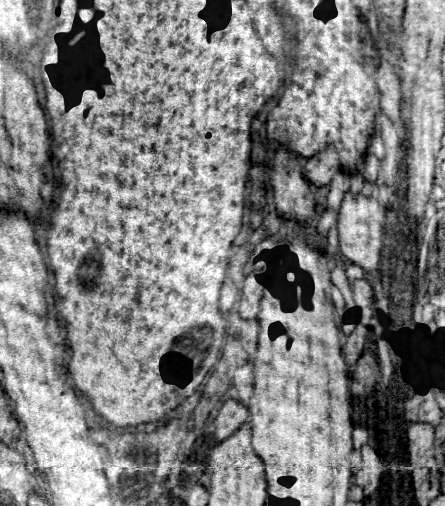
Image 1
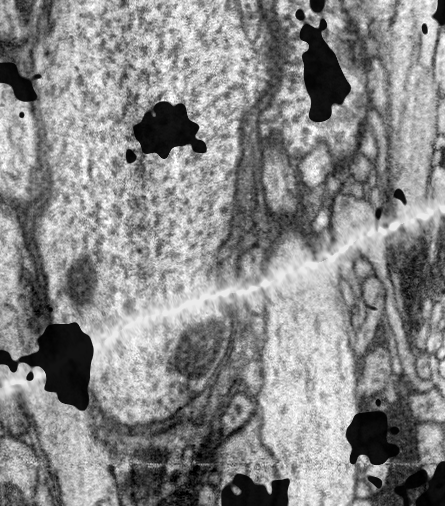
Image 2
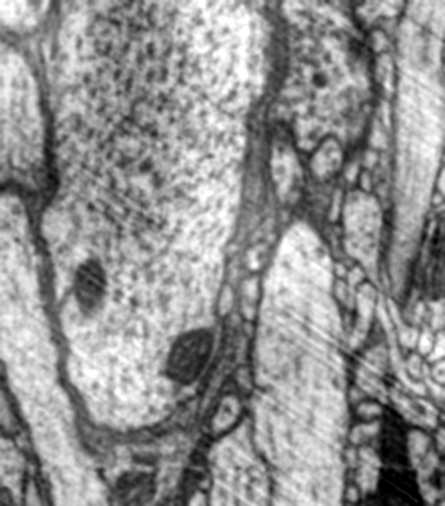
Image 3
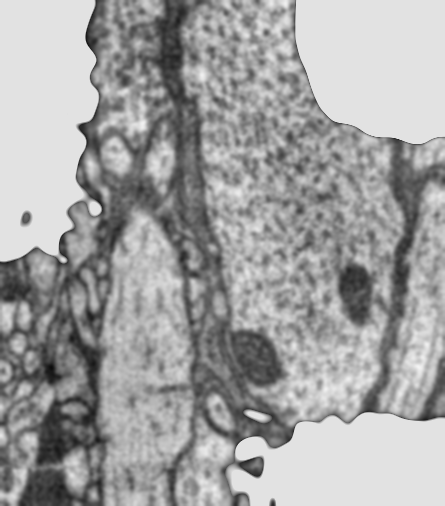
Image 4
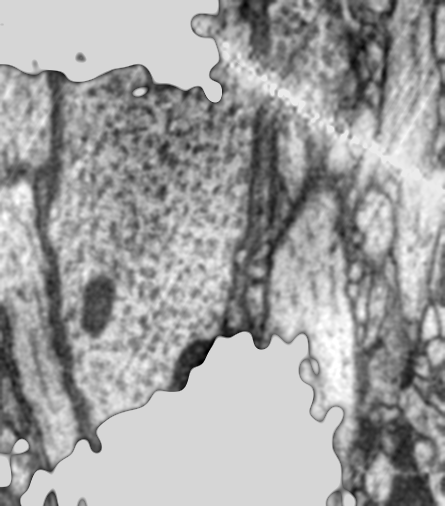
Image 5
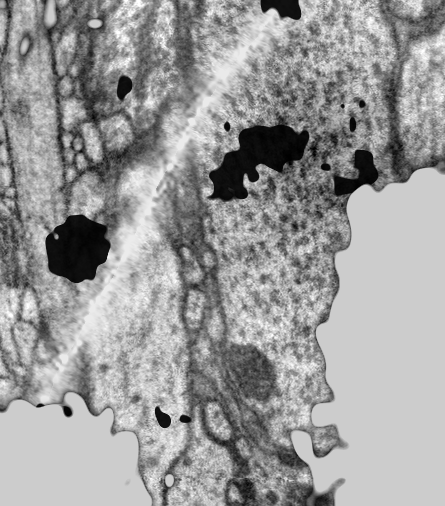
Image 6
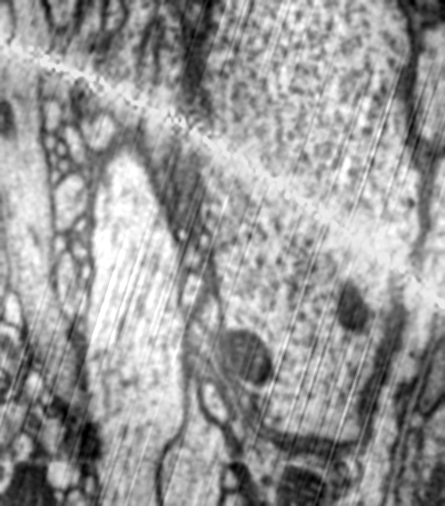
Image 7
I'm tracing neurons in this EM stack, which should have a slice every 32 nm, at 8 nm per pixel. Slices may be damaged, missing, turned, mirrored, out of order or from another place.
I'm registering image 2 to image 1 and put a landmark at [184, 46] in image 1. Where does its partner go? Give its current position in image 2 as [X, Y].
[175, 50]

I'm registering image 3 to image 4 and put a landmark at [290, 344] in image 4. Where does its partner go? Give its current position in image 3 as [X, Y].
[154, 344]

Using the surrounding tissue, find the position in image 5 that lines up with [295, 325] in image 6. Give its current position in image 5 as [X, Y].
[154, 320]

